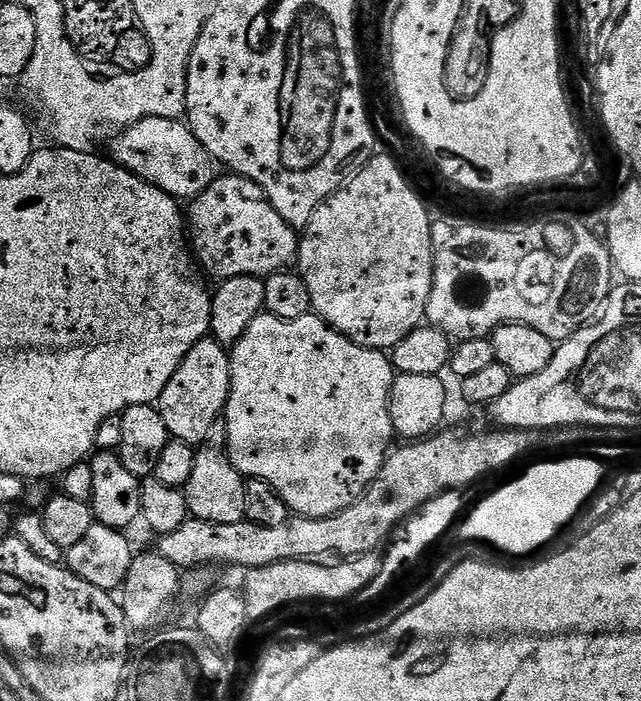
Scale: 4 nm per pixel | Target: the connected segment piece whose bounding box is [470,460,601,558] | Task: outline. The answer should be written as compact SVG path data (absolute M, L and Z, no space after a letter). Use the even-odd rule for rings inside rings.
M582 460L535 468L535 471L529 472L519 484L512 485L512 488L505 489L505 493L483 504L483 507L475 512L476 517L473 519L473 525L470 526L470 531L474 536L483 536L484 539L496 541L502 549L507 550L509 557L528 556L531 552L546 547L572 519L575 521L581 515L585 505L601 491L596 487L598 479L600 479L600 468Z

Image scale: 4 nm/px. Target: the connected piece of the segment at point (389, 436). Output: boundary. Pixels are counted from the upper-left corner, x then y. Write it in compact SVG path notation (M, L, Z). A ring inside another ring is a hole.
M261 314L250 322L246 334L237 344L231 345L230 359L232 362L232 385L228 395L228 404L224 407L222 428L228 435L226 451L230 462L241 476L248 480L261 480L269 484L286 502L289 513L305 516L311 520L326 520L352 507L374 482L374 478L382 470L388 453L393 447L394 433L390 418L390 390L394 379L392 361L383 351L375 348L359 348L352 340L347 340L341 332L336 332L330 325L315 314L309 314L297 320L279 320L267 314Z

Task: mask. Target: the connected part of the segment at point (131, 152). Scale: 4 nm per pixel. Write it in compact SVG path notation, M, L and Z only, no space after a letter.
M145 118L113 136L116 137L112 140L111 159L177 202L195 200L202 190L206 190L206 186L216 181L218 165L187 123L170 118Z

